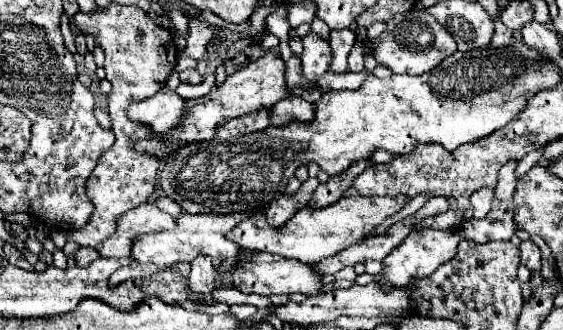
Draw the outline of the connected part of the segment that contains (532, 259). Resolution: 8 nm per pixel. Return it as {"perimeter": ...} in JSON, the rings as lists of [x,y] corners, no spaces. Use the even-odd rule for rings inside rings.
{"perimeter":[[[532,240],[520,244],[520,264],[524,264],[530,272],[540,272],[540,248]]]}

